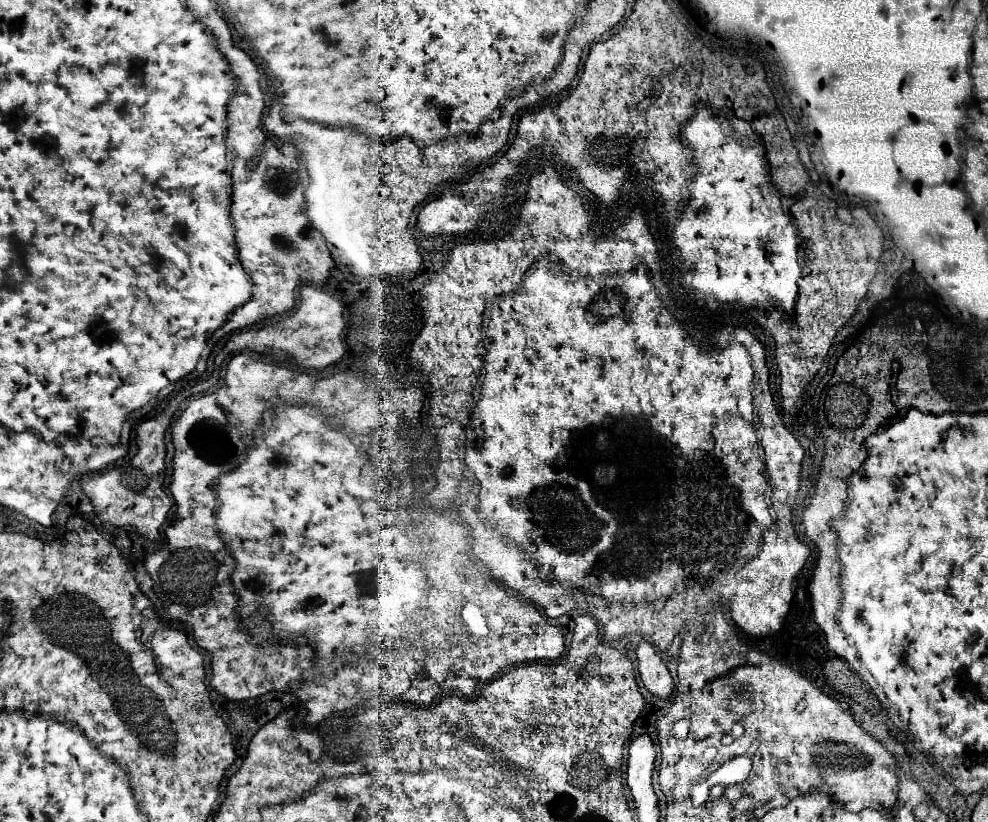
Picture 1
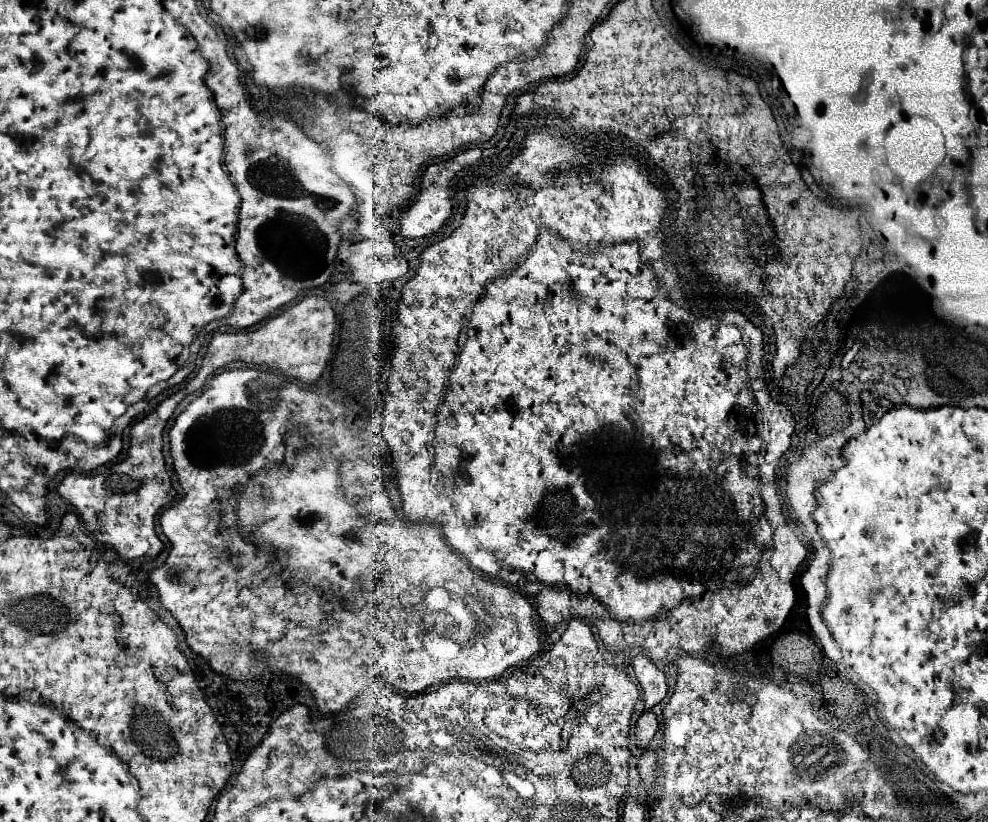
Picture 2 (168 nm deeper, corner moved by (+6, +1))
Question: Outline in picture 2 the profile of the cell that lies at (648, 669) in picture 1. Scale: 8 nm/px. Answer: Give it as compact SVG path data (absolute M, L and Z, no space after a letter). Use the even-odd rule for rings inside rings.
M638 653L634 657L632 667L634 667L636 679L644 691L644 707L652 709L656 703L660 703L666 697L666 691L668 691L666 677L644 653Z

